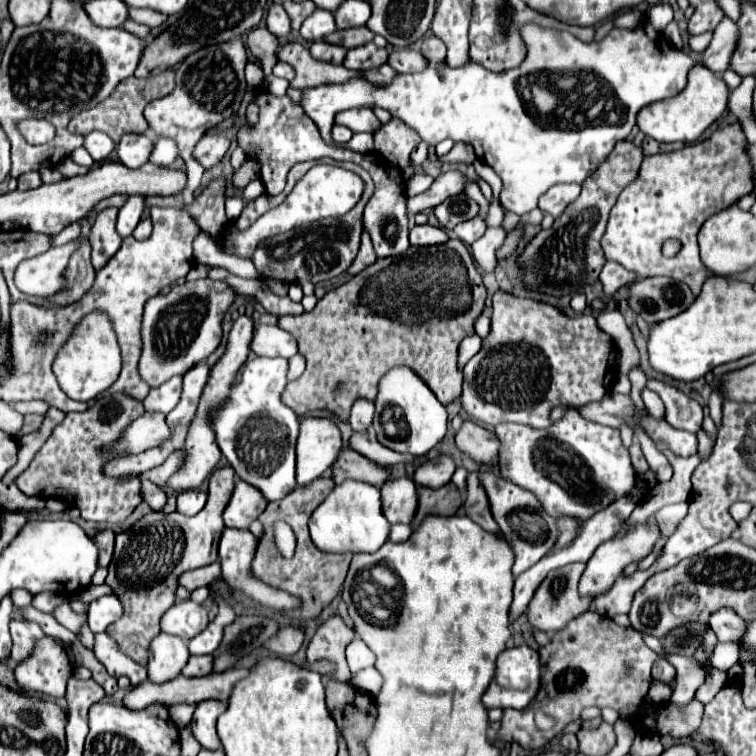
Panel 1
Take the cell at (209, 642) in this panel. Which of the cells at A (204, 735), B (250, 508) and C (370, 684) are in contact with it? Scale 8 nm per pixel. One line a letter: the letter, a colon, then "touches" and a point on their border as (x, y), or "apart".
A: apart
B: apart
C: apart

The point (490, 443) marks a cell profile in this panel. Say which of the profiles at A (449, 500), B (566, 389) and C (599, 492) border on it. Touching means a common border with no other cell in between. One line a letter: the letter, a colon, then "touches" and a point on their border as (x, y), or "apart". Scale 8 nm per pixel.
A: apart
B: touches (480, 423)
C: touches (499, 445)

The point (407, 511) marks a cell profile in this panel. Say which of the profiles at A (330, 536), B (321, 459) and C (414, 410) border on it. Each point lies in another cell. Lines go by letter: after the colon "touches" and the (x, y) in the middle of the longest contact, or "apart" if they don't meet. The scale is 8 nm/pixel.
A: touches (381, 508)
B: apart
C: apart

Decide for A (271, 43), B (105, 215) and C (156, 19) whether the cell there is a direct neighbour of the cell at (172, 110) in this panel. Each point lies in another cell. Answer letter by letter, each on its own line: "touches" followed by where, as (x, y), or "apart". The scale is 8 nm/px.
A: touches (247, 48)
B: apart
C: apart

